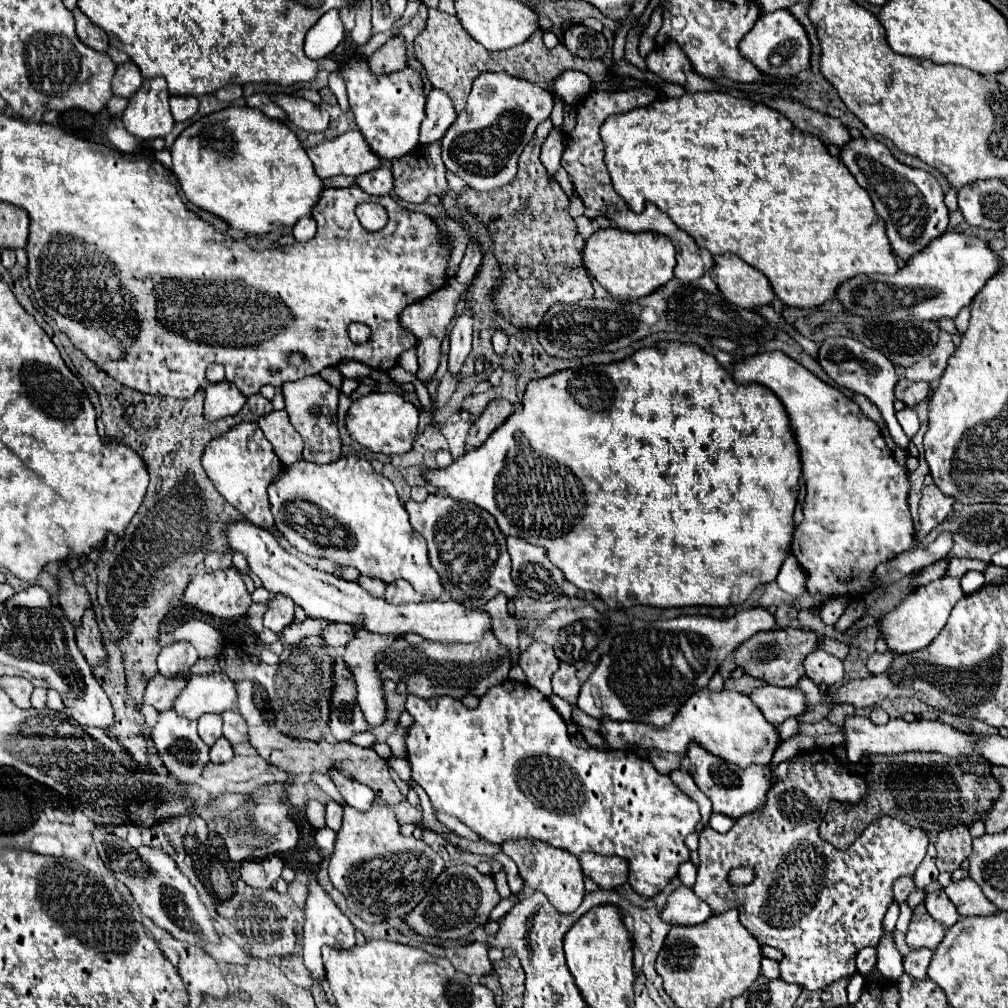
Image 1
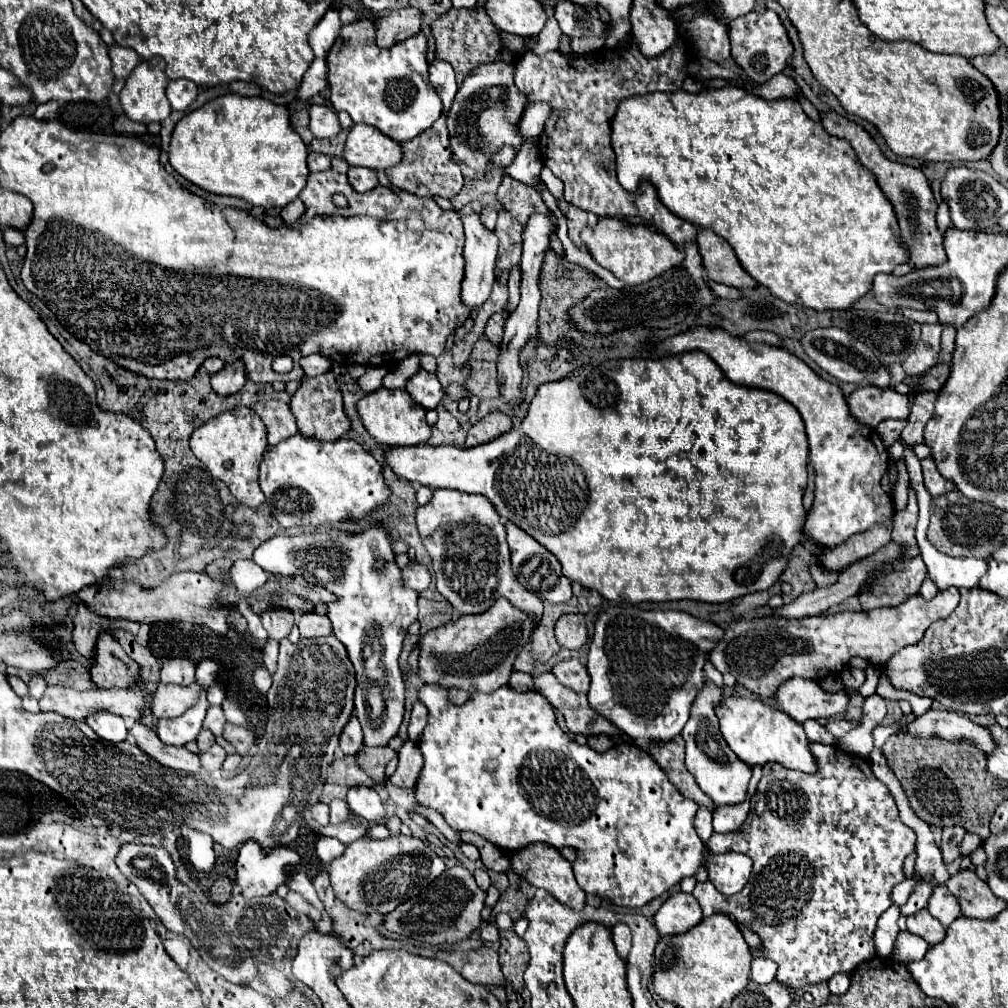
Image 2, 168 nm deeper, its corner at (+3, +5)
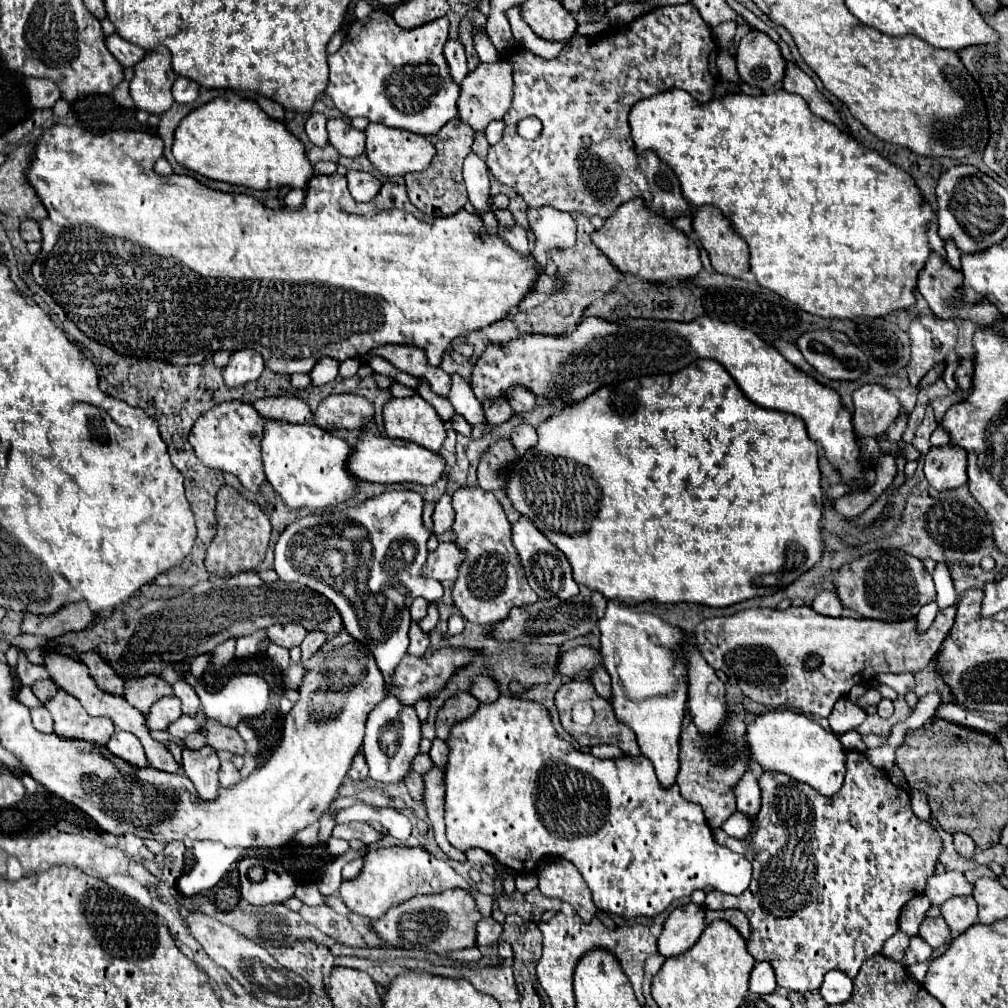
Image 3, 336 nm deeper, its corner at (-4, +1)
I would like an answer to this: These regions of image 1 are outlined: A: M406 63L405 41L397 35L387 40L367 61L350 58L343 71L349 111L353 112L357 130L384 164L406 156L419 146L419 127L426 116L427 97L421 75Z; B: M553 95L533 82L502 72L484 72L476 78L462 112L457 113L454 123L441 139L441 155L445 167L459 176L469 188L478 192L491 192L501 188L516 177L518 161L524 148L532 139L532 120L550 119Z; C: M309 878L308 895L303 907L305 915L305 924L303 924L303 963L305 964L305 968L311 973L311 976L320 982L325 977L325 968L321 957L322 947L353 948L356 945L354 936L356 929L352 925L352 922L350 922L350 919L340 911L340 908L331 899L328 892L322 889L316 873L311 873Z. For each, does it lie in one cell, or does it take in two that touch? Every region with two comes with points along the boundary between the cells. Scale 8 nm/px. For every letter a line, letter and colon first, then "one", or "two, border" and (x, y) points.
A: two, border (367, 61), (367, 67), (376, 74), (395, 71), (406, 64)
B: one
C: one

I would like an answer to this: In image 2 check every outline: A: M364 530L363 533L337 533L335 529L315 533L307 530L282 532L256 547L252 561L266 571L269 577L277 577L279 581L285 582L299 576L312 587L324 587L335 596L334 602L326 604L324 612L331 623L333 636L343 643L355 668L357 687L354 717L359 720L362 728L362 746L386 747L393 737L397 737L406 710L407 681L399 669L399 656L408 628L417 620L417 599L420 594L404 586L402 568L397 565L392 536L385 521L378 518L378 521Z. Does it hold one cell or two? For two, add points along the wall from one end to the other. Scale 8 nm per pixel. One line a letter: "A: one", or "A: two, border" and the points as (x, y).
A: one

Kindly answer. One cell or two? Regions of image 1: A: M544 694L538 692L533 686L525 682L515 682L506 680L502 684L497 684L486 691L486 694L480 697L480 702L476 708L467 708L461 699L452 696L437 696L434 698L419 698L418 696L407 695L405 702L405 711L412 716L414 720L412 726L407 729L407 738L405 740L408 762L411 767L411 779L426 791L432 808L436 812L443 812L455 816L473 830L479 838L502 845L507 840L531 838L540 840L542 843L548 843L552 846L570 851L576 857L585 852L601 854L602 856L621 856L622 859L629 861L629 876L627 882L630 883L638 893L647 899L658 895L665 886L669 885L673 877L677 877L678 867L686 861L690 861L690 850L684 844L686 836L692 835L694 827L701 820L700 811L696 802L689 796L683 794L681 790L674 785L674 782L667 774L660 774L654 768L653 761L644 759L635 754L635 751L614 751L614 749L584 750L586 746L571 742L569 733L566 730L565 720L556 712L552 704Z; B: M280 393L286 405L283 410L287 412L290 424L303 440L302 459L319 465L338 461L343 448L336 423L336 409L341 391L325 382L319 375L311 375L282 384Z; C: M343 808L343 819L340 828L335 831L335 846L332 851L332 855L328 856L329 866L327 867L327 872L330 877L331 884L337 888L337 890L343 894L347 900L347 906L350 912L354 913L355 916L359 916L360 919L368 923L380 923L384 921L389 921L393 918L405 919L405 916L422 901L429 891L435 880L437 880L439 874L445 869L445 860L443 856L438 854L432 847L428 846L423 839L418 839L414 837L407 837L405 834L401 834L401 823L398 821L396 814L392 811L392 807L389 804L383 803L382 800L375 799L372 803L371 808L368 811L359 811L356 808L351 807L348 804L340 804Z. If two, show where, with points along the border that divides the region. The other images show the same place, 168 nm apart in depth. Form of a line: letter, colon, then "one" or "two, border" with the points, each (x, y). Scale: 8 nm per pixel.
A: one
B: one
C: one

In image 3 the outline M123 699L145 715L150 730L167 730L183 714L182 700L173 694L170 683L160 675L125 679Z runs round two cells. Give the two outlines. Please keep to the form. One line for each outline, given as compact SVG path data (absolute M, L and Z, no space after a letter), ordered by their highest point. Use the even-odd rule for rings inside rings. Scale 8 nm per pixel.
M160 675L137 676L127 678L124 682L123 699L126 699L132 707L139 709L145 716L161 697L170 694L173 694L172 686Z
M170 694L161 697L151 707L145 716L145 721L150 730L167 730L168 726L177 721L182 714L182 700L174 694Z

